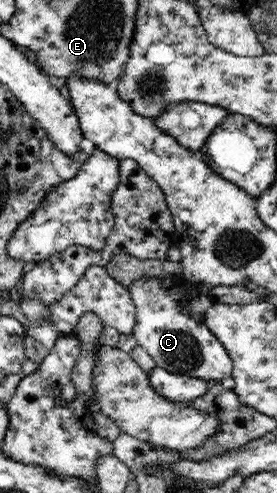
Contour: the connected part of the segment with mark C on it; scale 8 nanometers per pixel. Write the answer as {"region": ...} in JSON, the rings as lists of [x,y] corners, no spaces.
{"region":[[[183,276],[172,278],[142,277],[130,284],[128,290],[136,307],[136,324],[133,335],[138,346],[142,346],[156,363],[178,376],[194,376],[217,383],[230,383],[233,371],[232,358],[228,350],[207,327],[202,316],[191,316],[187,304],[199,296],[195,284],[189,284]]]}

